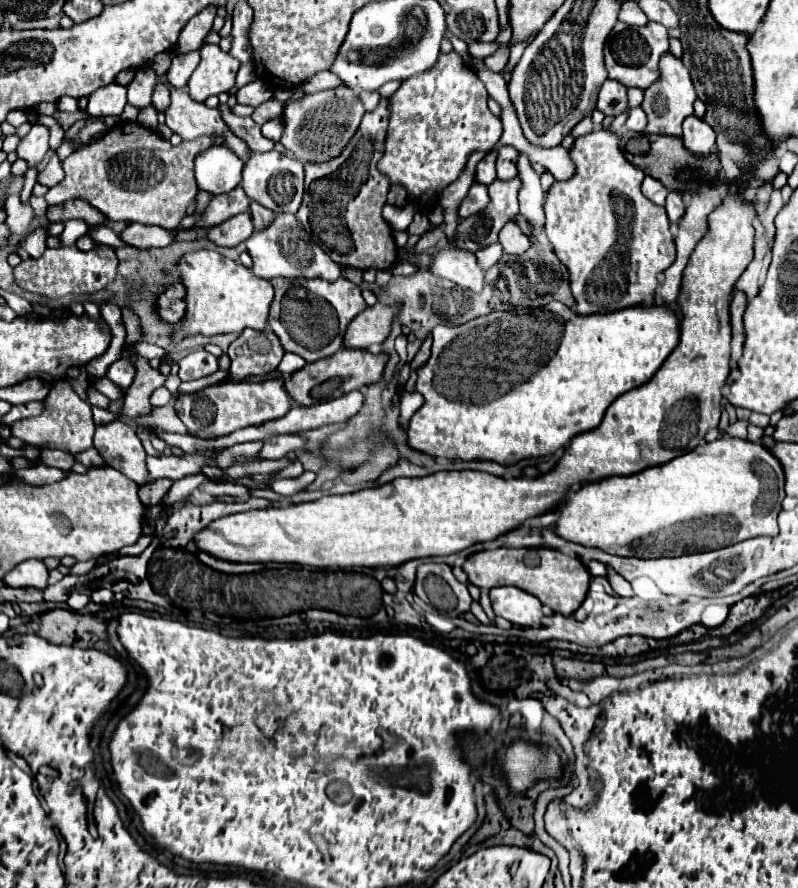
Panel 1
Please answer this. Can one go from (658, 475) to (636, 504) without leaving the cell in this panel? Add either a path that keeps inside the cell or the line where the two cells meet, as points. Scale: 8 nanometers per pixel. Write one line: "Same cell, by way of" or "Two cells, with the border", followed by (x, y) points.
Same cell, by way of (641, 488)

